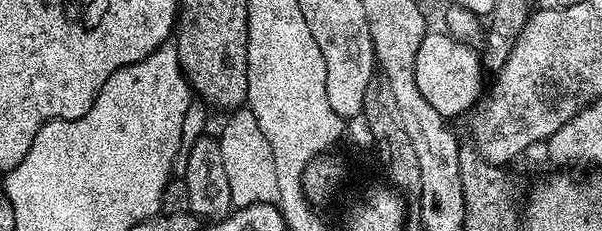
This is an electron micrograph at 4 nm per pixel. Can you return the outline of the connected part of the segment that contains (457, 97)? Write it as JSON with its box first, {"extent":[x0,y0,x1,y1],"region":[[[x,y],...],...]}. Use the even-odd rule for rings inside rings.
{"extent":[416,33,484,117],"region":[[[427,33],[420,43],[419,53],[416,55],[416,84],[420,93],[427,98],[428,104],[445,117],[465,116],[475,106],[474,101],[482,91],[484,68],[479,52],[474,52],[473,49],[469,42],[454,39],[449,33]]]}

